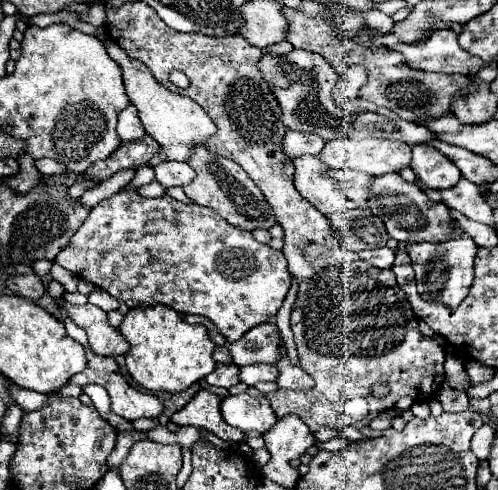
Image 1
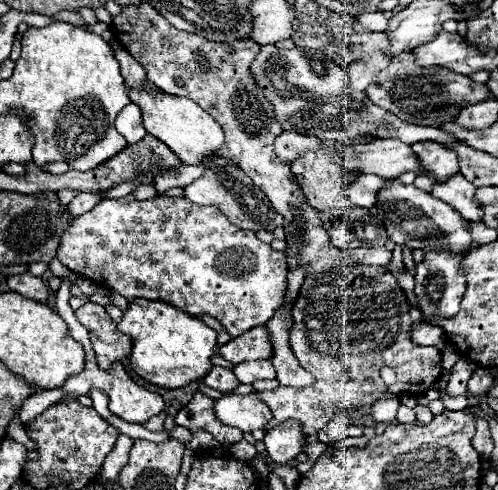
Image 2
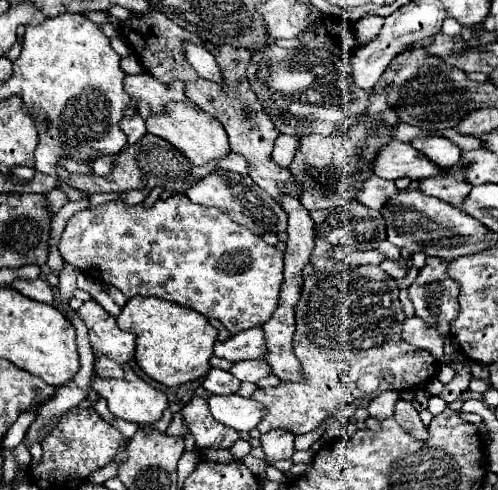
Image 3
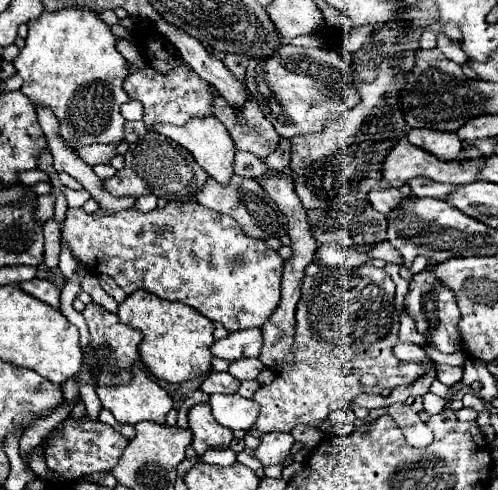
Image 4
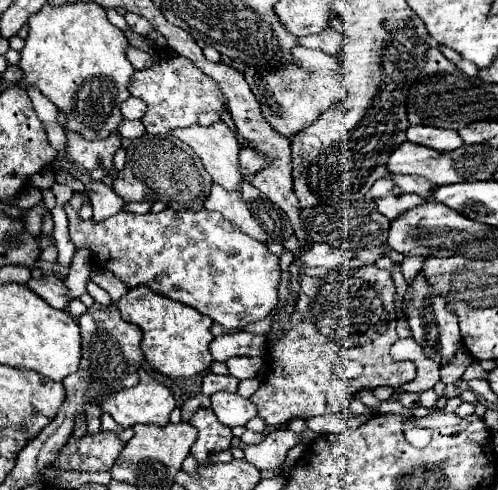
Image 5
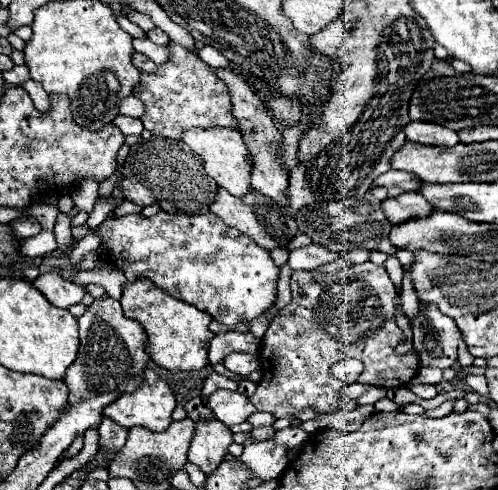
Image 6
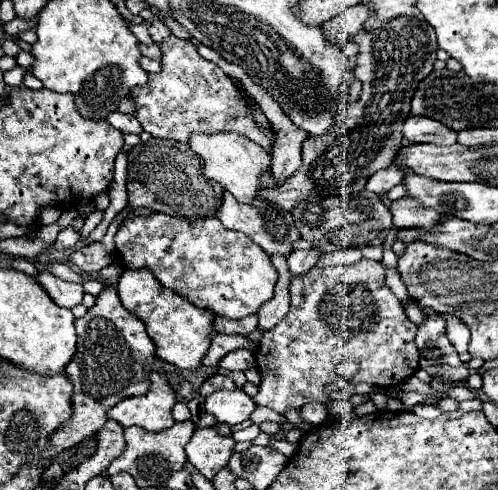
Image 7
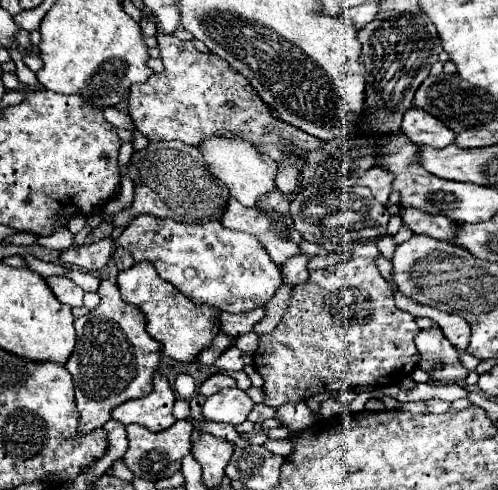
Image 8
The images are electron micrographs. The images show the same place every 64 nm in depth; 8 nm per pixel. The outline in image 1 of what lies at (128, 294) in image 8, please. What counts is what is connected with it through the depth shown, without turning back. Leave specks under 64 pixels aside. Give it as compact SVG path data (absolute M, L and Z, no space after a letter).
M162 304L152 308L132 308L118 332L130 344L126 352L126 368L136 384L154 392L184 392L194 382L214 372L216 362L212 360L214 342L208 338L206 328L200 324L186 324L178 312Z

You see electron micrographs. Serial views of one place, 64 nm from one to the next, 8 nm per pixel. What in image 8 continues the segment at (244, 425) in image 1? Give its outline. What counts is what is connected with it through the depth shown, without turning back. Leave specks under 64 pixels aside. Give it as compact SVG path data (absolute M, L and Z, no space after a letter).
M228 388L228 390L220 390L212 394L210 398L206 398L202 406L202 416L206 420L226 422L226 424L236 426L246 420L252 406L254 402L250 400L246 392L242 392L240 388Z

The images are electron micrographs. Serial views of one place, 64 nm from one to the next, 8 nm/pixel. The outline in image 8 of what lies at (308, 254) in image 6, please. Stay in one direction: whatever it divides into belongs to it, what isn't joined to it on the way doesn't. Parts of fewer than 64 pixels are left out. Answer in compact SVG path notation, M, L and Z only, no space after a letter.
M304 252L288 258L288 262L284 262L284 266L282 266L284 280L290 286L296 286L296 284L302 284L304 280L308 280L308 262L310 262L310 256Z

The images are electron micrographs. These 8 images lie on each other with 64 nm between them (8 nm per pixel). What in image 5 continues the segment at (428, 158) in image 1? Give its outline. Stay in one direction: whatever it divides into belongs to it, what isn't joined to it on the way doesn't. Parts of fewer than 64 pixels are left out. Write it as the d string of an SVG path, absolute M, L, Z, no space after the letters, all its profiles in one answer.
M410 126L408 132L408 142L428 146L436 152L452 152L460 148L464 142L460 140L458 132L448 132L444 128L428 128L428 126Z

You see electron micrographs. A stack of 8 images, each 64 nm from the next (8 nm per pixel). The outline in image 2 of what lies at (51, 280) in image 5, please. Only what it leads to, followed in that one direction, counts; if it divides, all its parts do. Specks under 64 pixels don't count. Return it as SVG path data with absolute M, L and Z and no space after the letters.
M24 272L24 274L18 274L18 276L10 276L6 280L8 288L12 292L18 292L30 300L36 300L36 302L44 302L48 298L48 288L42 284L42 278L38 276L32 276L30 272Z

